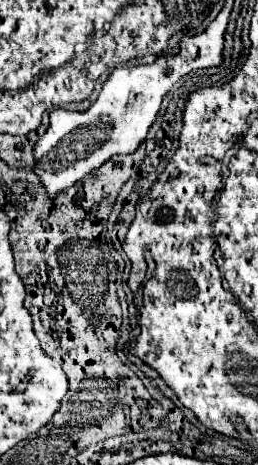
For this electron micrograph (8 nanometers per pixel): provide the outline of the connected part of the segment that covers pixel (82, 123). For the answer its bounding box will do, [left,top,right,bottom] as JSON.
[35,17,229,197]

